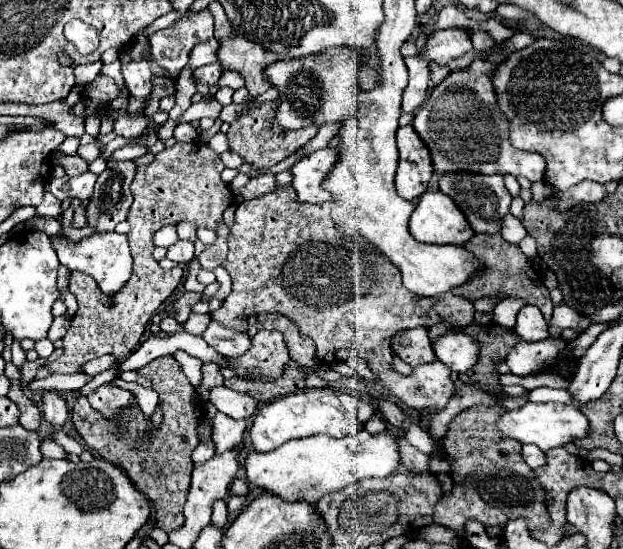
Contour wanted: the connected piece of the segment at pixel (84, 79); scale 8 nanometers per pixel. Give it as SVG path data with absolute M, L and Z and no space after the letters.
M102 60L98 62L92 62L92 64L80 64L74 68L74 76L76 76L76 84L78 86L86 86L90 84L98 74L100 74L100 68L102 68Z

